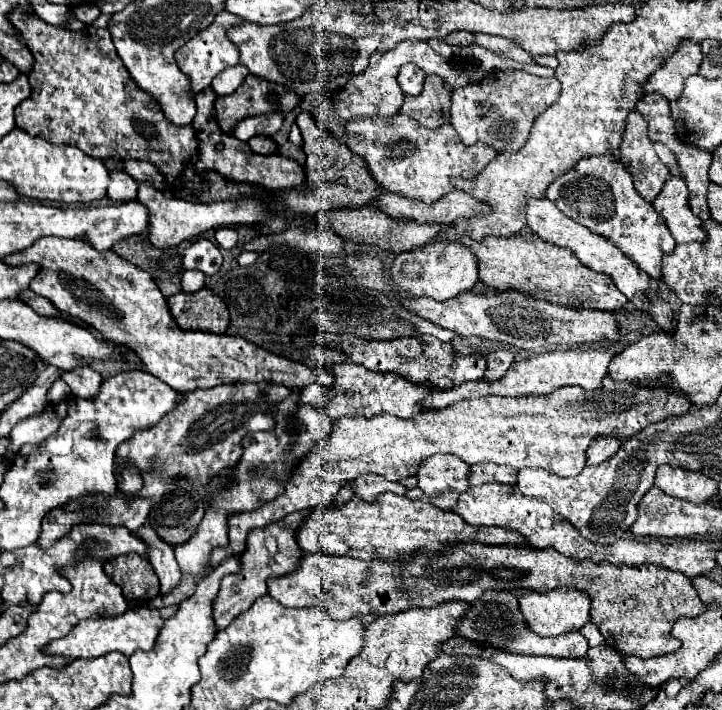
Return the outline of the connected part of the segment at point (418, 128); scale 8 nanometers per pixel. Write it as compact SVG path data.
M394 115L390 119L354 119L346 125L344 143L350 151L358 153L366 161L372 177L386 191L418 197L424 203L434 203L442 195L454 191L456 187L450 183L452 177L476 179L476 175L494 157L500 155L484 143L460 143L458 133L450 123L446 123L446 127L438 131L432 131L404 115Z

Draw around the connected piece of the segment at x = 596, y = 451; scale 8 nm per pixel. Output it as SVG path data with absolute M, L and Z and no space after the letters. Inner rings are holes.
M598 437L594 443L592 443L592 447L586 451L586 457L588 457L588 465L600 465L602 461L606 461L606 459L610 459L614 453L616 453L616 449L624 443L626 439L618 439L618 437Z

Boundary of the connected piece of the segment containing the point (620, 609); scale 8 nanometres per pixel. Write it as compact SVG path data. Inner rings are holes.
M454 543L442 555L428 559L424 553L418 553L410 561L402 561L403 568L394 563L384 563L382 560L360 561L352 557L328 557L322 553L304 555L302 565L296 573L268 579L268 595L280 601L286 607L322 607L332 619L344 621L352 617L360 617L364 613L382 615L396 615L400 611L412 607L436 607L446 601L466 601L472 603L486 591L508 591L516 597L524 595L526 591L550 591L554 587L574 587L590 595L590 621L598 625L602 631L606 645L616 647L622 655L636 655L640 659L666 655L680 647L678 639L672 637L670 629L678 617L696 617L706 607L698 599L690 579L682 573L674 573L670 569L658 565L614 565L608 561L594 563L592 559L572 559L556 549L534 549L530 545L484 545L484 543Z

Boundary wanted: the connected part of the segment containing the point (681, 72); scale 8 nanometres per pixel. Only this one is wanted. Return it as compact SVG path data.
M682 41L678 49L650 75L650 79L644 83L646 93L660 93L668 101L676 101L684 91L684 81L690 75L696 75L702 61L702 51L698 43Z

